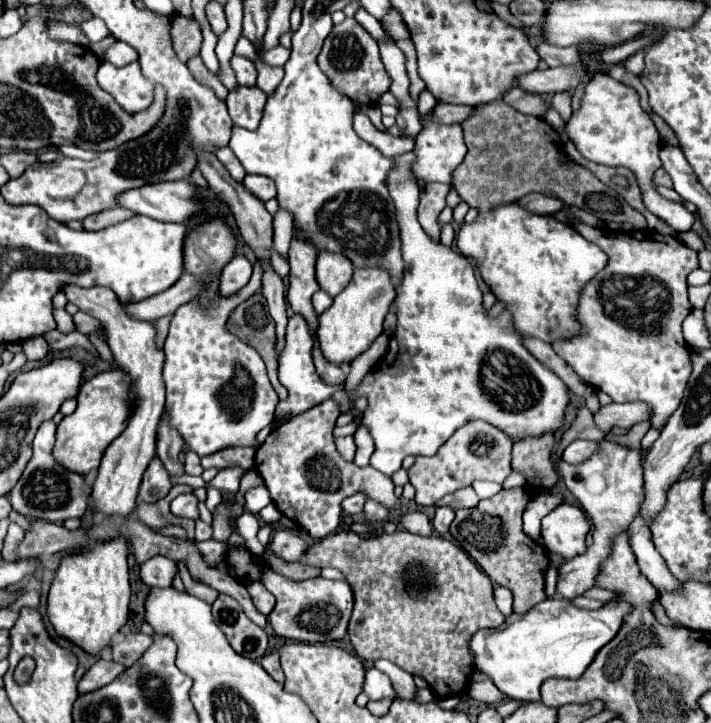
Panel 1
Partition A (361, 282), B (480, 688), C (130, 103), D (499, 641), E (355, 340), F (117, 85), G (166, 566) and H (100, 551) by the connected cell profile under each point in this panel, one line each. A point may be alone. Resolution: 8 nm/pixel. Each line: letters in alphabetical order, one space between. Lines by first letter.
A E
B
C F
D
G
H

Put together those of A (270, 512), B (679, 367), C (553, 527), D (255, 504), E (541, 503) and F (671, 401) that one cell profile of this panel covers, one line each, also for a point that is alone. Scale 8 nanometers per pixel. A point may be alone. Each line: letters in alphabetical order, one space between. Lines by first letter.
A
B F
C
D
E

